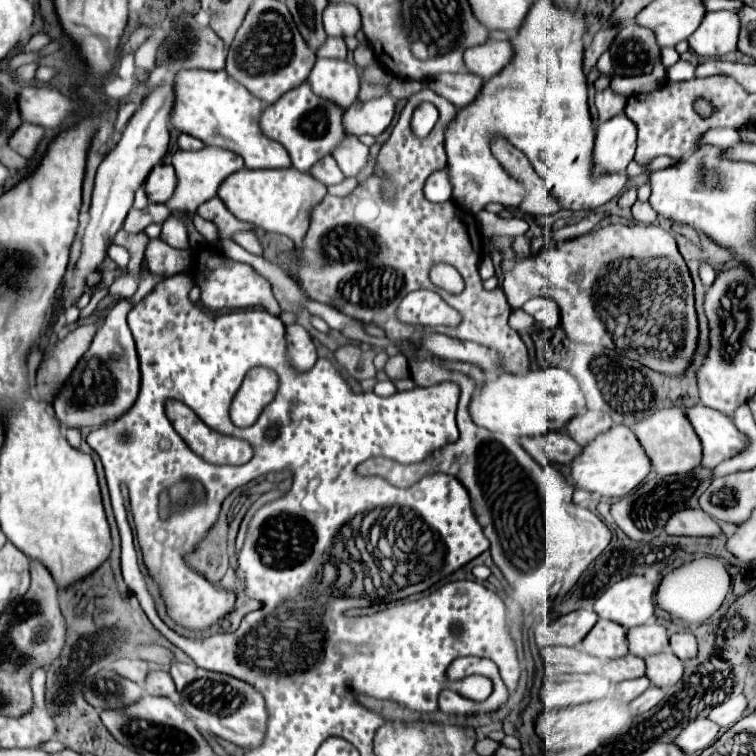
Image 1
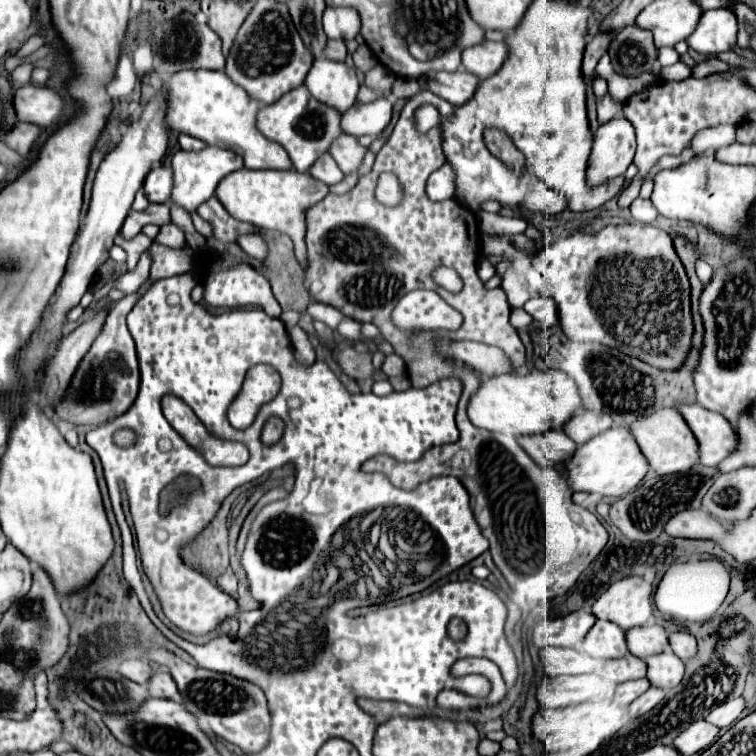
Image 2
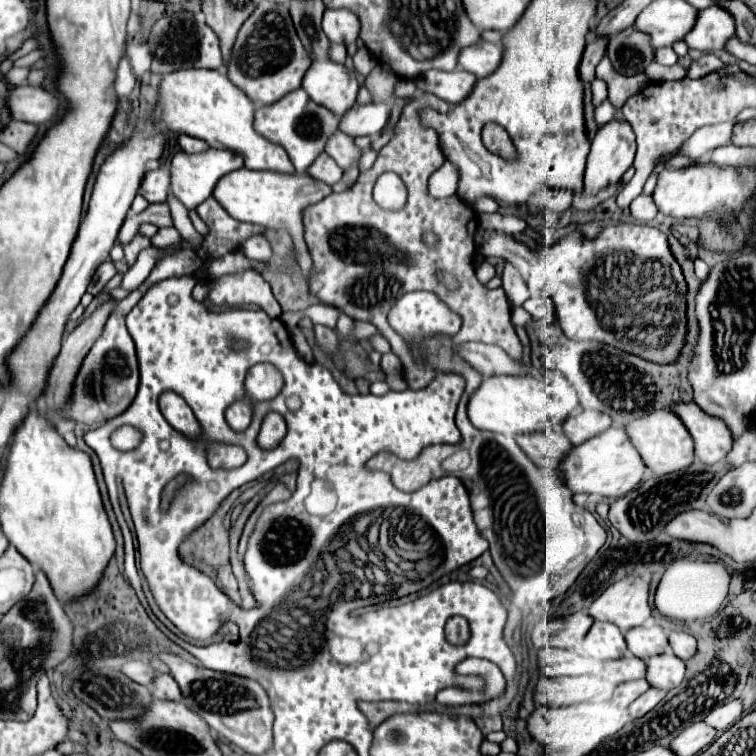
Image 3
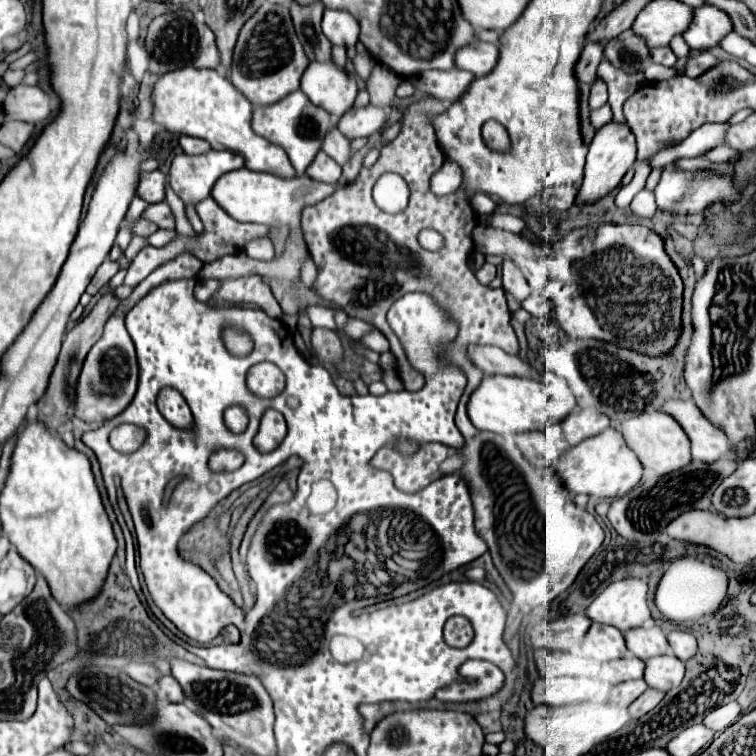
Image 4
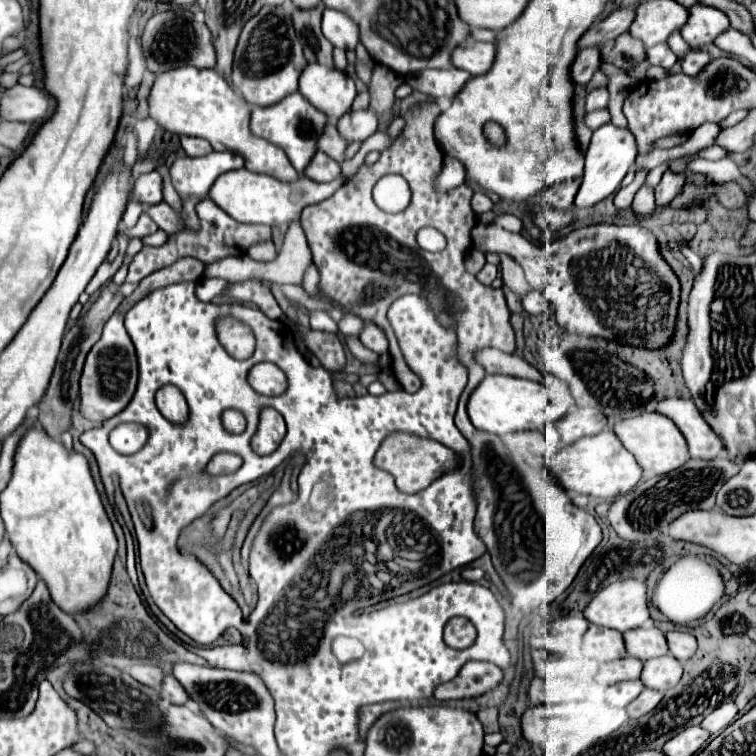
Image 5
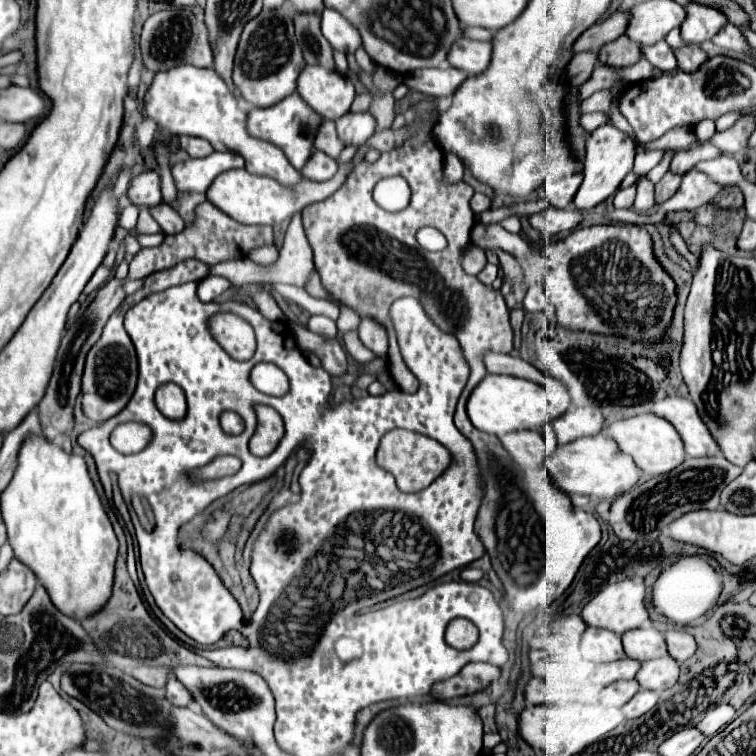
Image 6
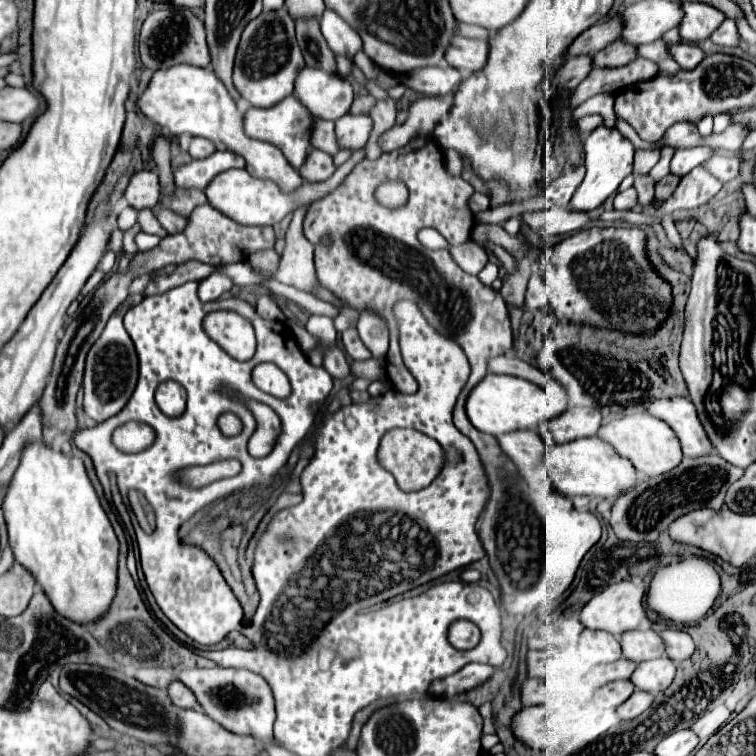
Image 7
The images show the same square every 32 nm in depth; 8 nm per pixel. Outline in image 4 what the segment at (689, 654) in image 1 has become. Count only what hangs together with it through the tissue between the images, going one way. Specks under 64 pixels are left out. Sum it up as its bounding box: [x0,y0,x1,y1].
[668,630,696,662]

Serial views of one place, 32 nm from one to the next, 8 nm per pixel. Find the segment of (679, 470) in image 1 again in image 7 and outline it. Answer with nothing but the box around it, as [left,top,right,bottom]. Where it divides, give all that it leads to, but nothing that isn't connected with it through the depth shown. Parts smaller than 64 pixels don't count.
[598,412,684,476]

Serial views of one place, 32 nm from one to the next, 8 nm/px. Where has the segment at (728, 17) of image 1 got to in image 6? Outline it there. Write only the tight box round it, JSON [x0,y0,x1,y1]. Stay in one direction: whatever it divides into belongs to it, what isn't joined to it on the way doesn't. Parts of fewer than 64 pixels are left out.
[680,2,728,46]

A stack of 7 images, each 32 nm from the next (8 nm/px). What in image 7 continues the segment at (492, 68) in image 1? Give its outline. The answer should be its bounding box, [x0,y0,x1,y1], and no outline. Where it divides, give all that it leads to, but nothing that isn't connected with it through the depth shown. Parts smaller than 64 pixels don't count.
[446,36,490,74]

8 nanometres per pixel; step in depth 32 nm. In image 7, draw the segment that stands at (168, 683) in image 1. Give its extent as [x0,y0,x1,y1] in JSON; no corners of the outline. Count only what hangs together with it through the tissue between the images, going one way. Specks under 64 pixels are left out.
[168,680,196,708]

